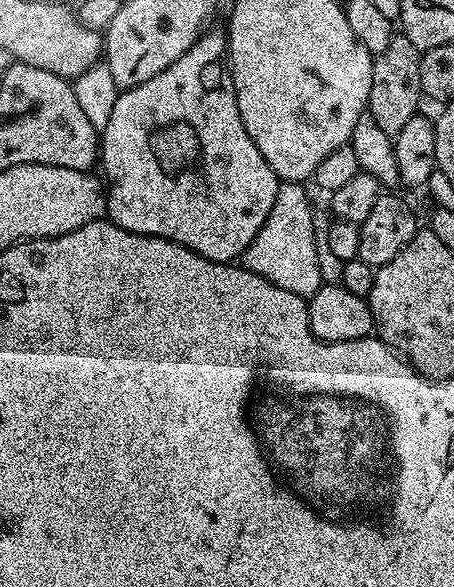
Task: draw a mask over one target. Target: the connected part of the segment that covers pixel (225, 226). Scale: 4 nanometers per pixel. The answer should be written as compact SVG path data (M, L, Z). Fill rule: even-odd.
M206 29L199 38L173 64L164 68L158 75L153 76L129 90L122 90L115 100L115 108L111 108L111 117L107 119L107 128L99 131L99 166L105 169L104 181L107 183L107 218L119 228L136 234L146 234L156 238L166 238L175 244L194 250L212 262L232 263L240 259L245 249L255 240L259 228L271 216L271 208L275 208L279 179L277 173L263 160L263 152L255 148L251 136L241 119L237 107L237 97L233 87L233 78L229 74L229 51L227 38L224 33L217 30Z

